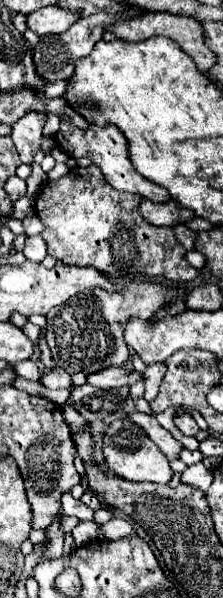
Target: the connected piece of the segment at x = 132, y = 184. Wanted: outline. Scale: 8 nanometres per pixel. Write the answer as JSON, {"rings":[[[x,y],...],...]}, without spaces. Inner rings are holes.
{"rings":[[[62,122],[58,134],[54,136],[56,140],[56,146],[74,156],[74,158],[88,158],[92,160],[104,174],[106,182],[120,190],[120,192],[132,192],[132,194],[140,194],[142,198],[146,200],[152,200],[152,202],[168,202],[170,200],[170,192],[166,192],[164,188],[160,188],[158,184],[146,180],[144,176],[140,176],[138,172],[134,172],[134,166],[130,164],[130,156],[126,156],[126,138],[122,136],[122,132],[118,132],[118,128],[114,126],[88,126],[86,130],[80,130],[76,128],[74,124],[68,124],[68,122]]]}

